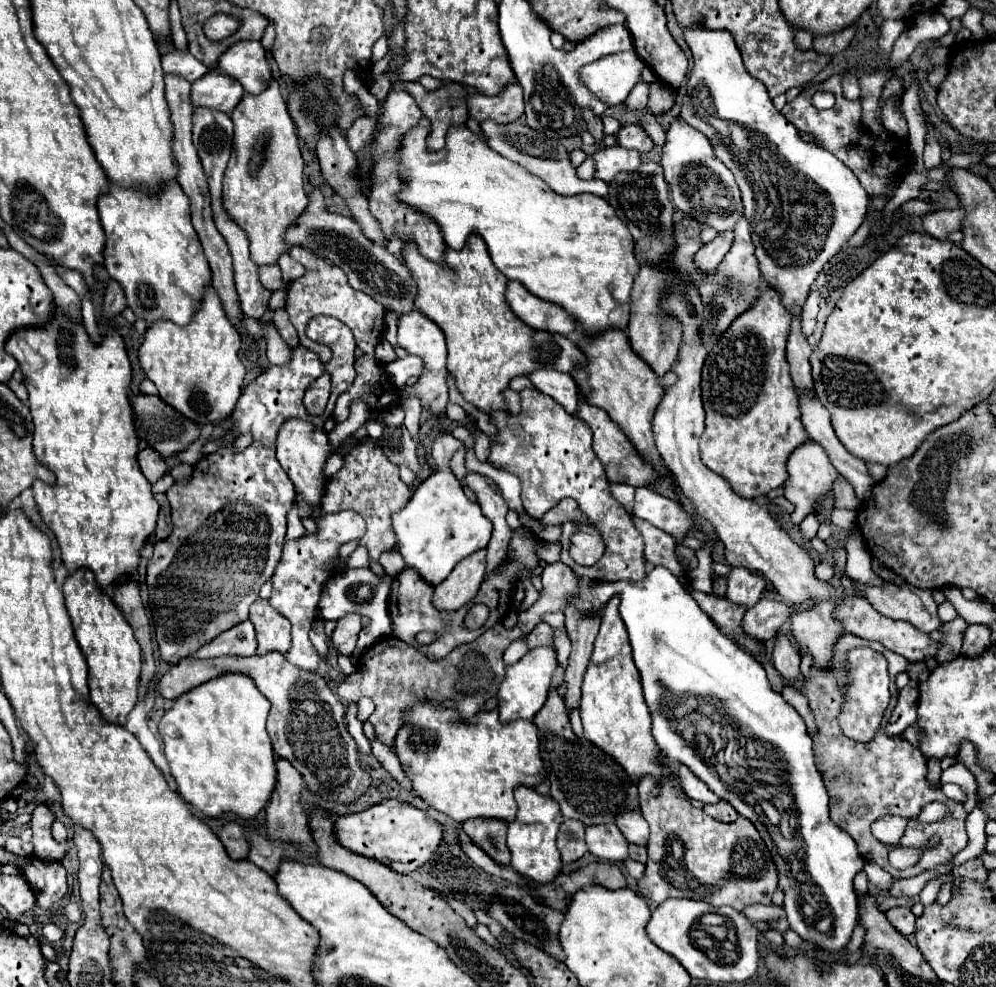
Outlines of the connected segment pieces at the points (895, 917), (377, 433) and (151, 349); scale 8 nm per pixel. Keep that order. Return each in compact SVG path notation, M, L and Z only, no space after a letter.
M892 907L886 911L886 917L888 921L902 933L902 935L912 935L914 933L914 913L908 909L908 907Z
M378 417L378 420L376 419L370 419L365 423L368 437L379 440L380 437L382 437L382 418Z
M208 285L198 311L186 327L158 319L146 329L138 353L146 377L158 387L158 395L188 419L204 425L226 419L240 399L246 375L246 367L238 357L240 347L240 333L226 319L218 293Z

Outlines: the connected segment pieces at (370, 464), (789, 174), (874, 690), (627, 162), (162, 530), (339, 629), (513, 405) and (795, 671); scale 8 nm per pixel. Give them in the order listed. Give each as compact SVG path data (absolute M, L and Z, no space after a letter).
M366 439L346 455L342 469L330 477L326 485L326 495L322 497L322 511L338 513L344 509L352 509L360 513L368 525L360 545L366 545L370 559L378 561L384 551L394 549L396 539L392 529L392 515L394 511L400 511L410 497L412 493L408 491L408 485L400 479L398 467L386 459L382 449L376 447L372 439Z
M694 23L690 27L682 27L682 33L688 47L692 49L694 69L686 85L680 117L710 139L718 159L736 177L736 183L742 193L744 215L750 223L752 241L756 245L756 259L760 263L762 277L772 287L778 289L778 293L782 295L782 303L794 313L792 331L786 345L792 381L796 385L796 391L814 393L814 381L810 375L812 349L800 331L798 315L802 311L802 303L806 301L810 293L810 285L814 283L818 271L832 255L840 251L840 247L862 225L868 209L868 193L864 191L864 187L860 187L860 181L850 171L850 167L846 167L838 157L834 157L824 147L804 141L800 137L800 131L780 111L774 109L766 93L766 87L758 79L752 79L746 73L740 51L734 43L734 37L728 31L706 29L704 25Z
M860 647L860 649L852 649L848 653L848 667L850 667L848 681L844 687L846 703L842 705L840 727L842 727L844 735L850 739L870 741L880 727L884 709L888 707L888 701L890 701L890 693L888 693L890 677L888 677L888 669L886 669L886 659L882 653L876 653L868 647Z
M606 147L606 149L596 151L592 157L596 161L594 177L606 183L610 183L618 173L636 171L642 165L642 155L626 147Z
M158 495L156 497L158 503L160 503L160 515L158 515L158 525L156 525L156 531L152 535L152 541L160 541L160 539L166 539L170 535L170 505L166 501L166 495Z
M350 613L350 615L344 615L342 619L336 621L336 629L334 629L334 635L332 635L332 643L334 643L334 649L338 653L344 653L344 655L350 655L356 647L356 639L358 639L358 633L362 629L362 615L358 613Z
M506 389L502 395L504 395L504 399L506 399L508 411L516 415L516 413L520 411L520 397L518 397L518 393L516 393L516 391L512 391L512 389Z
M778 637L776 639L774 653L772 653L772 663L778 669L778 673L782 677L786 677L788 681L802 679L802 673L800 673L800 653L796 651L796 647L786 637Z

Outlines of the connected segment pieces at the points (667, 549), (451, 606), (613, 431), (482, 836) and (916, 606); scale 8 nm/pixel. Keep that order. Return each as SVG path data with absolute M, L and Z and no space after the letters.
M632 517L636 529L642 533L644 537L644 555L646 555L646 561L652 563L652 565L662 565L666 569L670 569L674 575L678 575L686 585L688 585L688 579L686 579L686 571L680 567L680 563L676 561L676 555L674 555L674 549L676 549L676 541L672 535L656 529L654 525L638 519L638 517Z
M486 549L462 559L452 573L434 587L432 603L442 611L456 611L470 603L486 577Z
M582 393L578 397L578 415L590 425L594 437L592 437L592 449L594 453L598 455L600 463L604 465L604 471L608 475L608 481L612 483L630 483L632 487L640 487L640 485L650 485L658 479L658 475L654 473L654 469L648 465L648 467L642 467L642 459L640 455L636 453L636 449L630 445L630 441L626 439L626 435L618 429L618 425L608 417L606 411L602 411L600 407L594 407L590 405Z
M482 817L462 823L462 829L472 839L472 843L486 851L500 865L510 863L510 851L506 847L506 827L506 821Z
M884 585L864 587L864 597L876 611L890 619L902 619L912 623L922 633L932 633L942 627L938 619L938 605L928 589L916 589L914 585Z

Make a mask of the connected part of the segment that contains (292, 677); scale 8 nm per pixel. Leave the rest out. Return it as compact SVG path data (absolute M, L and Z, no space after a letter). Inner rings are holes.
M282 653L250 655L250 657L214 657L214 659L180 659L170 665L168 673L158 681L158 693L164 699L176 699L178 695L202 685L224 671L238 671L254 679L260 693L272 703L268 715L268 735L272 739L278 757L288 759L308 783L308 789L322 799L354 803L370 785L370 775L358 761L358 749L350 733L346 731L344 703L332 693L326 677L316 671L302 671L294 667ZM298 703L298 721L294 719L294 705Z

